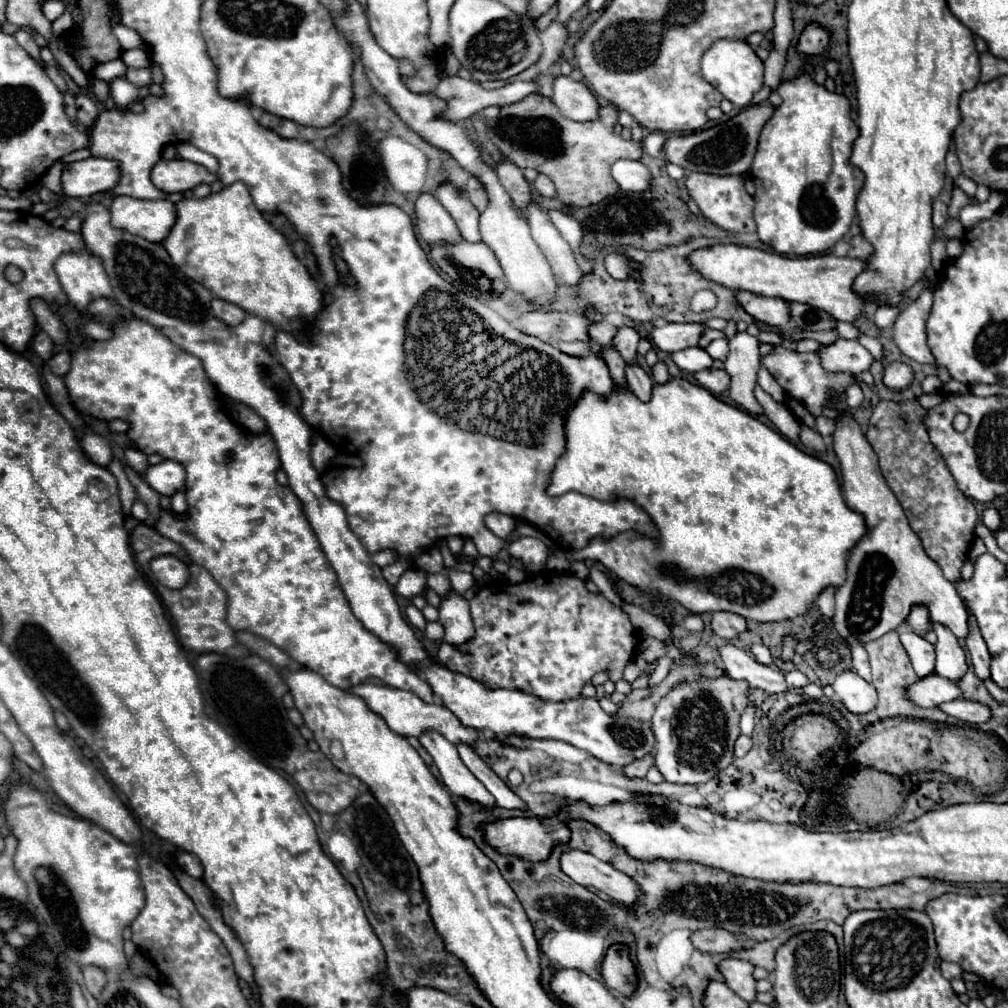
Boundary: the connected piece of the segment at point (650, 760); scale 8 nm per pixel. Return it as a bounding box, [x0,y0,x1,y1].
[624,754,654,778]

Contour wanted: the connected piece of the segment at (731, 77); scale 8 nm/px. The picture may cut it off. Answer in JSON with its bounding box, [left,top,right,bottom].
[702,40,764,108]

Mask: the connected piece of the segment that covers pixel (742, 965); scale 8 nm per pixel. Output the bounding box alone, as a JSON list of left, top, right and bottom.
[720,960,756,1002]

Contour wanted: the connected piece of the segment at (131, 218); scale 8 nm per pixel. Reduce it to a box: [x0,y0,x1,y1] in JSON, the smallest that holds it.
[110,196,176,242]

